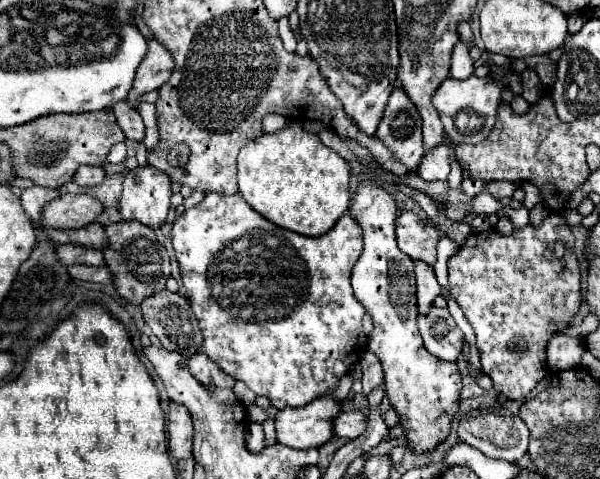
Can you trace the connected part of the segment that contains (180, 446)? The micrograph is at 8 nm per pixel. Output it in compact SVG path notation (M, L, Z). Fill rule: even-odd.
M171 403L167 417L167 435L169 451L177 461L193 457L193 423L189 419L189 411L185 411L181 403Z

